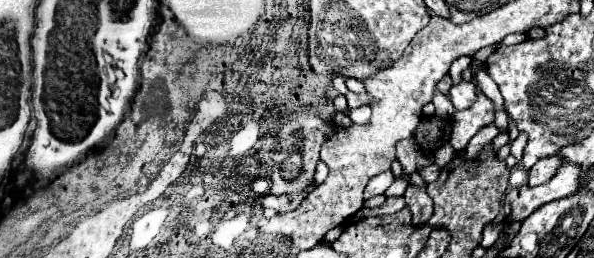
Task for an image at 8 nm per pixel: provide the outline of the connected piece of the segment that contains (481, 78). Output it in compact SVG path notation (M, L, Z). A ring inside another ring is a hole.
M482 65L476 73L476 81L478 89L492 101L494 109L496 109L496 111L502 111L502 109L504 109L504 97L502 97L502 93L500 93L496 81L492 81L492 77L488 77L488 71L486 71L484 65Z

